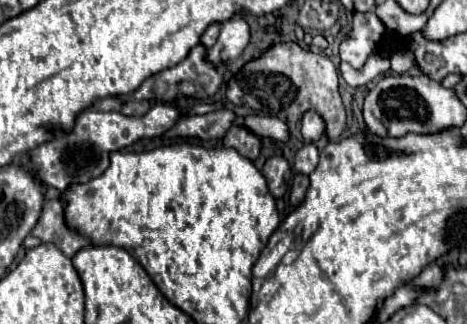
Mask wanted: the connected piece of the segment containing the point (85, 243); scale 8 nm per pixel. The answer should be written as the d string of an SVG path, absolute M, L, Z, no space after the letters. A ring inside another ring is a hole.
M61 199L55 201L45 201L43 205L43 213L35 225L35 229L31 231L33 237L41 239L43 243L55 243L57 247L63 249L63 253L67 257L73 257L79 249L89 247L89 239L77 235L75 231L71 231L63 219L63 207L65 203Z

